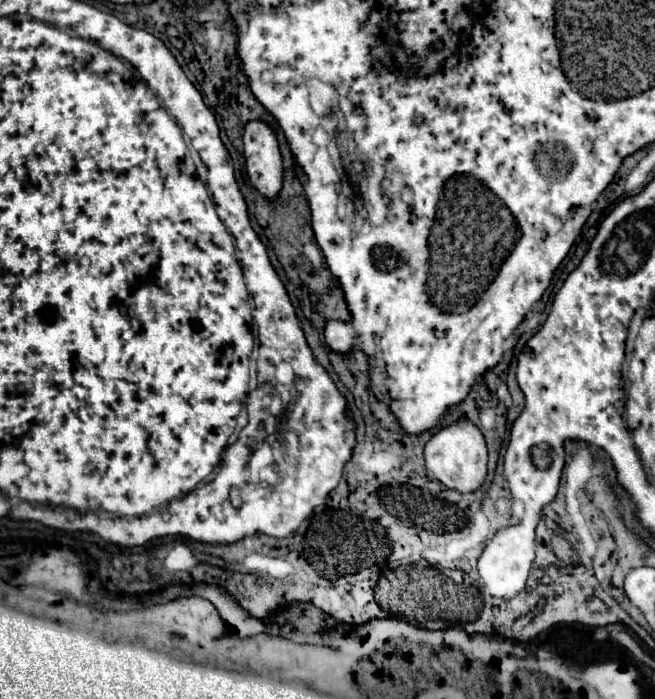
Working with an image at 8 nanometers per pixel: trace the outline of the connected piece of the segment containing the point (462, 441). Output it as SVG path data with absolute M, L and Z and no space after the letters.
M457 419L455 423L433 433L425 445L425 463L427 469L449 489L471 493L481 487L487 475L487 447L483 433L469 419Z

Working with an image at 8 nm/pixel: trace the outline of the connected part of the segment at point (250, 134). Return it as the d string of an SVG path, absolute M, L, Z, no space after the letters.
M249 121L249 125L245 125L243 145L251 183L265 197L275 199L283 177L283 159L275 131L265 121Z

